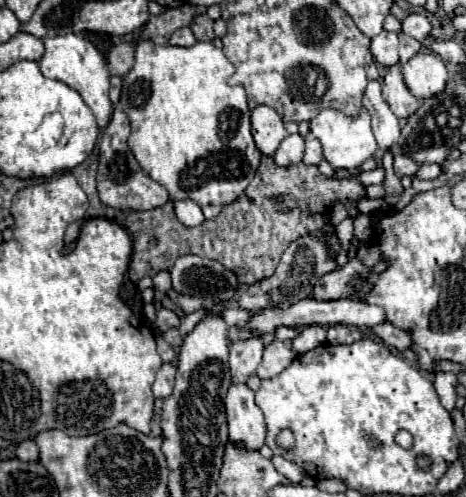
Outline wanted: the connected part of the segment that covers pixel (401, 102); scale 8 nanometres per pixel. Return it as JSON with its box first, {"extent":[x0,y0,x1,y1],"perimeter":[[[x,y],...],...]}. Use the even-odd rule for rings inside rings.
{"extent":[382,64,420,118],"perimeter":[[[400,64],[388,68],[386,76],[382,78],[382,96],[398,118],[410,118],[410,114],[414,114],[414,110],[420,106],[420,100],[414,98],[404,84]]]}

